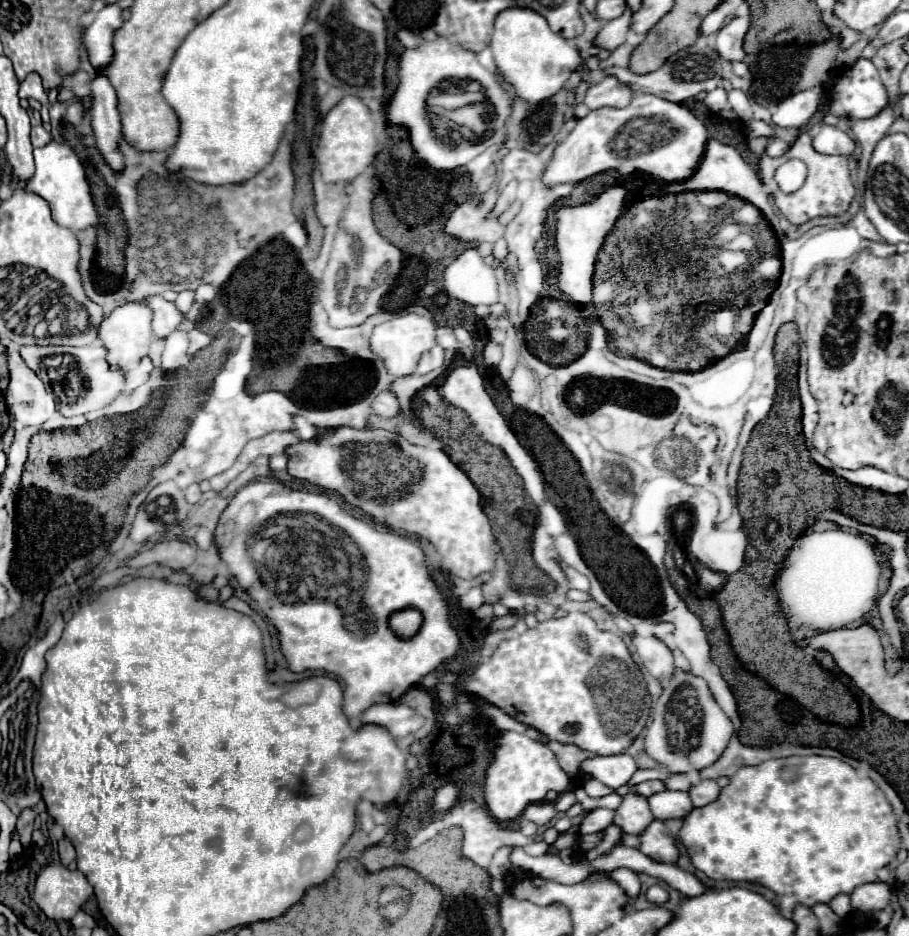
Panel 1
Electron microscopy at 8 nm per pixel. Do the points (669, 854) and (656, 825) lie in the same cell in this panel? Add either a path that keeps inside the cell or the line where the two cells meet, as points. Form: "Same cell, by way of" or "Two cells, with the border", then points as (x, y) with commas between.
Same cell, by way of (663, 840)

